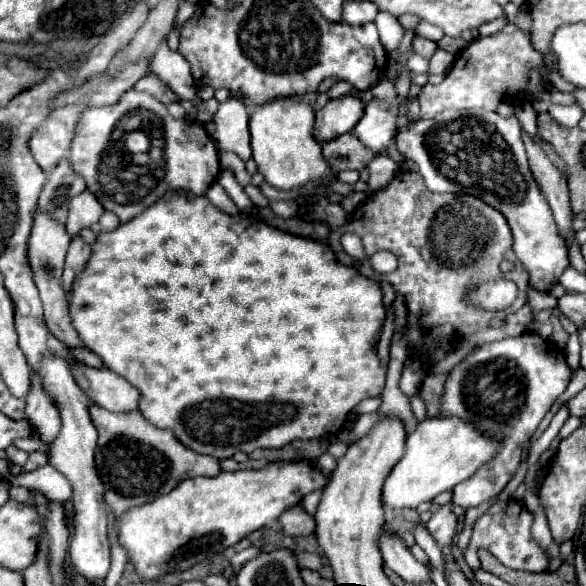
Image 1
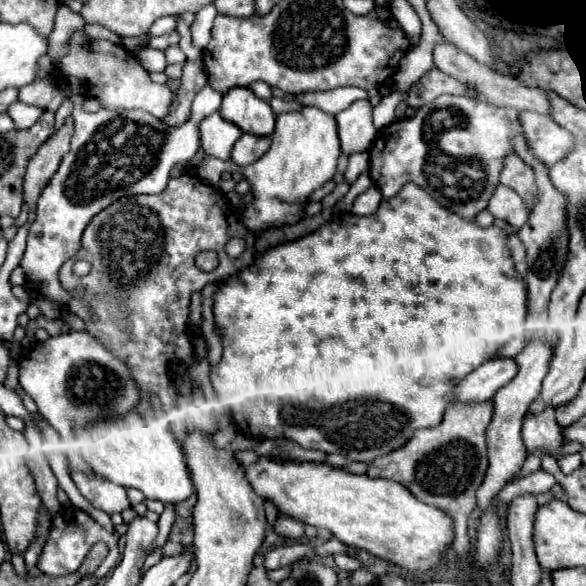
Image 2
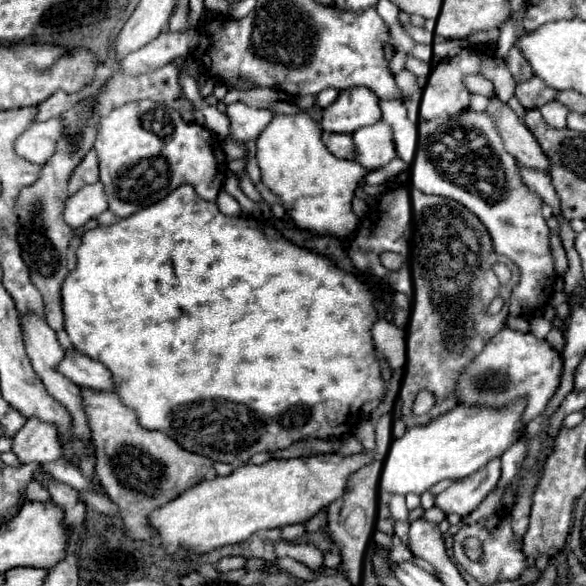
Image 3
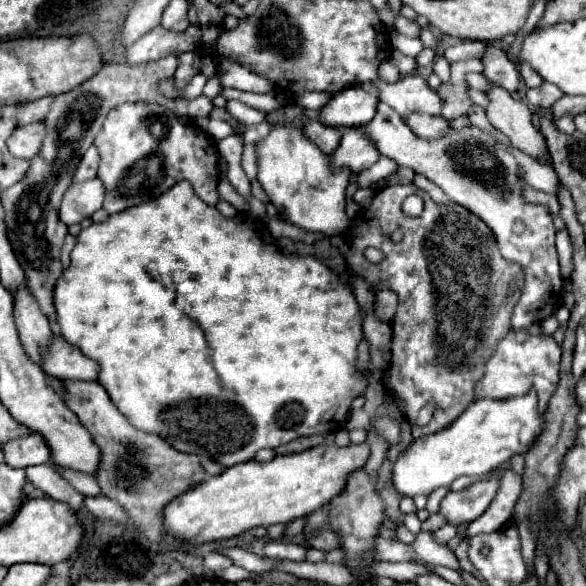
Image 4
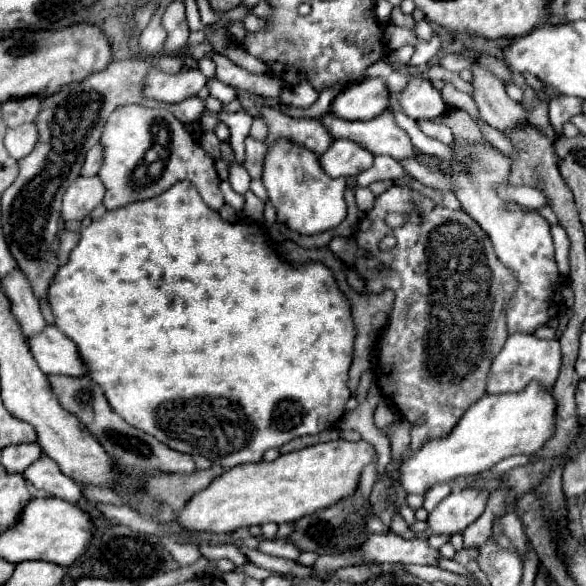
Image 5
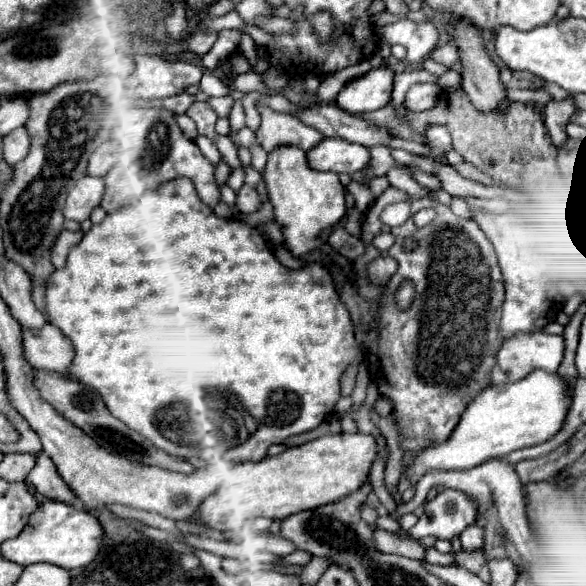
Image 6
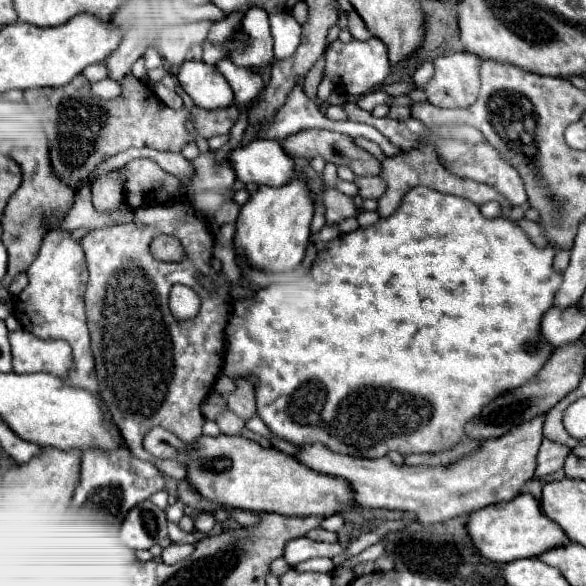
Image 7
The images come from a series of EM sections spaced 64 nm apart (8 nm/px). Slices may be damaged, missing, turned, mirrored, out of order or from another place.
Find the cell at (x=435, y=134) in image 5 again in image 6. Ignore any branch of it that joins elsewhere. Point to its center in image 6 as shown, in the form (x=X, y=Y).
(x=439, y=136)

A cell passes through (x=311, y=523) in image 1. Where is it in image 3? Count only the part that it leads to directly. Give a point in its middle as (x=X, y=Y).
(x=293, y=533)

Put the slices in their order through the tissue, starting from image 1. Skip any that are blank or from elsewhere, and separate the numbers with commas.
1, 2, 3, 4, 5, 6, 7

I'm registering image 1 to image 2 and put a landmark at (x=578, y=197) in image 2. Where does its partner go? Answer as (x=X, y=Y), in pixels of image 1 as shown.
(x=11, y=198)

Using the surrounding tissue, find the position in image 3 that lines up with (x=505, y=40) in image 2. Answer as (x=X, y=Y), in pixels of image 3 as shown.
(x=90, y=42)

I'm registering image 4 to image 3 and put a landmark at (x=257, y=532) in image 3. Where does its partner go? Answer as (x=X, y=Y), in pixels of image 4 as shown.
(x=250, y=531)

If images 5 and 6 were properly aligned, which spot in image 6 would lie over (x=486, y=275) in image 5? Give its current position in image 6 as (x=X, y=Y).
(x=485, y=270)

